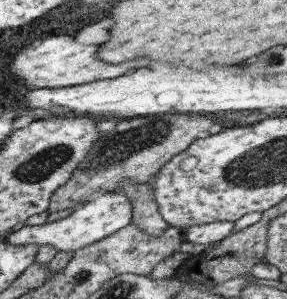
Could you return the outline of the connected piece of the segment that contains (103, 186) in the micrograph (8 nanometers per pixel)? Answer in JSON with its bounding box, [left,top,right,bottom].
[48,113,216,213]

